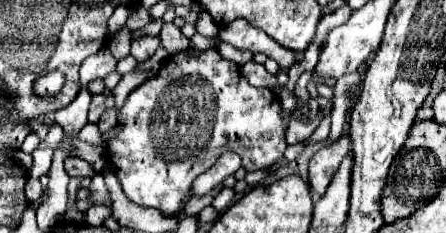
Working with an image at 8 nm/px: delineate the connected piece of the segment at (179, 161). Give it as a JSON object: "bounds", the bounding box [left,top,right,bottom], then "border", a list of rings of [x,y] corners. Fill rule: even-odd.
{"bounds":[106,47,286,215],"border":[[[190,47],[170,55],[156,79],[144,81],[128,95],[118,115],[124,127],[120,135],[108,143],[106,157],[116,167],[116,177],[130,201],[174,215],[182,211],[192,181],[208,171],[226,151],[238,153],[248,173],[268,169],[282,159],[286,149],[286,123],[280,113],[280,99],[270,89],[252,87],[240,75],[238,65],[220,55],[218,47],[208,47],[204,51],[194,51]]]}

